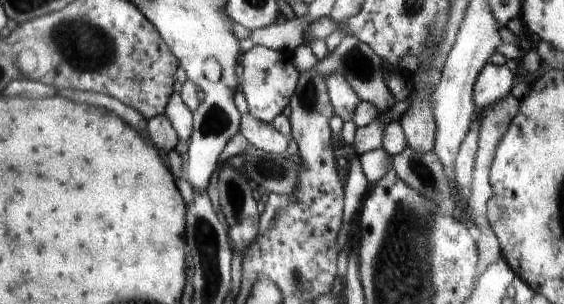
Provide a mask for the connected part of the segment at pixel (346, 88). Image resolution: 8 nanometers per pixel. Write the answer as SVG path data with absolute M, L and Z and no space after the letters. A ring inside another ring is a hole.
M331 72L327 78L327 90L329 90L329 98L331 98L331 104L335 108L335 116L339 116L343 122L353 122L353 116L355 116L355 110L361 102L359 94L349 86L345 74L341 72Z

